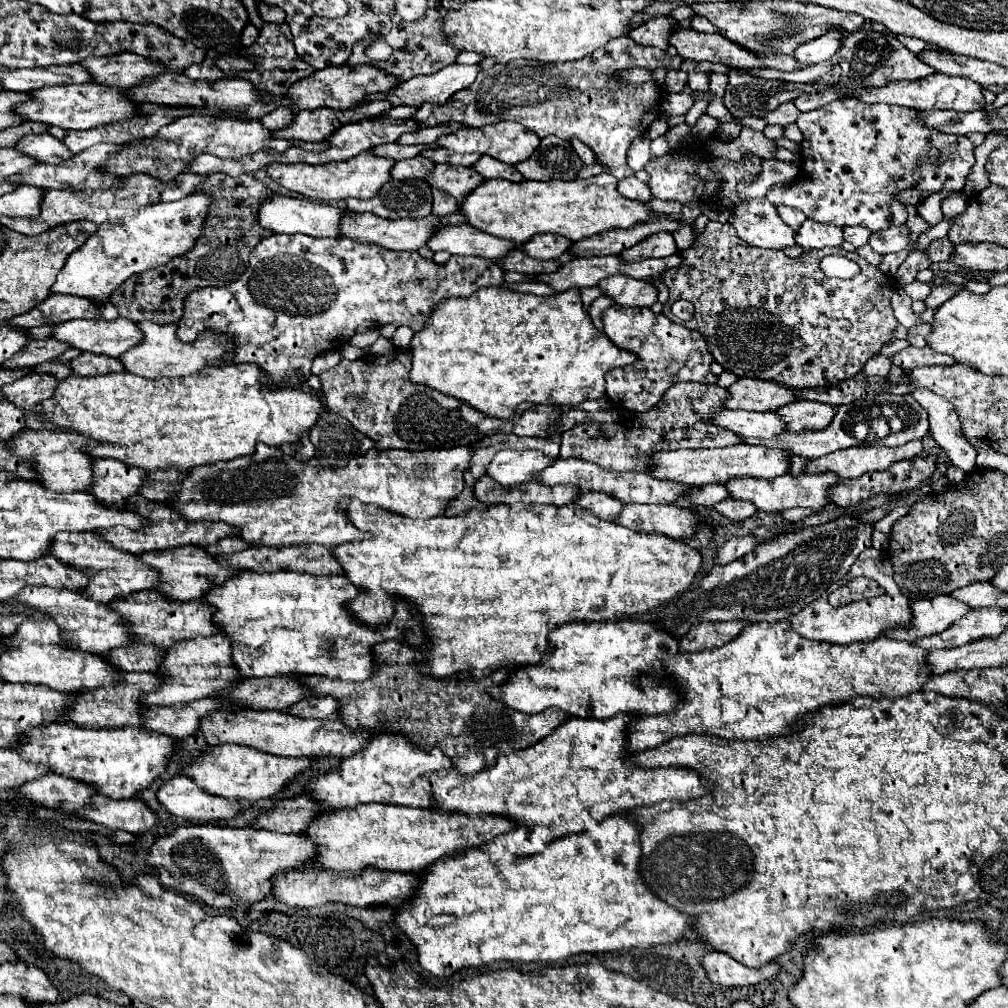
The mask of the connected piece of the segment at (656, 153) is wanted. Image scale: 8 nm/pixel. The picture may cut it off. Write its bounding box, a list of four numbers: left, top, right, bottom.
[650,135,670,158]

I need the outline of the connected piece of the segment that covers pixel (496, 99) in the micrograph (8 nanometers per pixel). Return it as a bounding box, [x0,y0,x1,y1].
[412,36,680,180]

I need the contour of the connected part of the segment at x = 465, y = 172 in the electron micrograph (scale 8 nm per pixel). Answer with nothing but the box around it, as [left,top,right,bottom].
[428,164,484,202]

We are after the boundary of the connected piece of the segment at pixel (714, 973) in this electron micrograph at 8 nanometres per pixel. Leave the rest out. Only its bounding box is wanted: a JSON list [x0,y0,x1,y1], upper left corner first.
[702,950,780,986]

